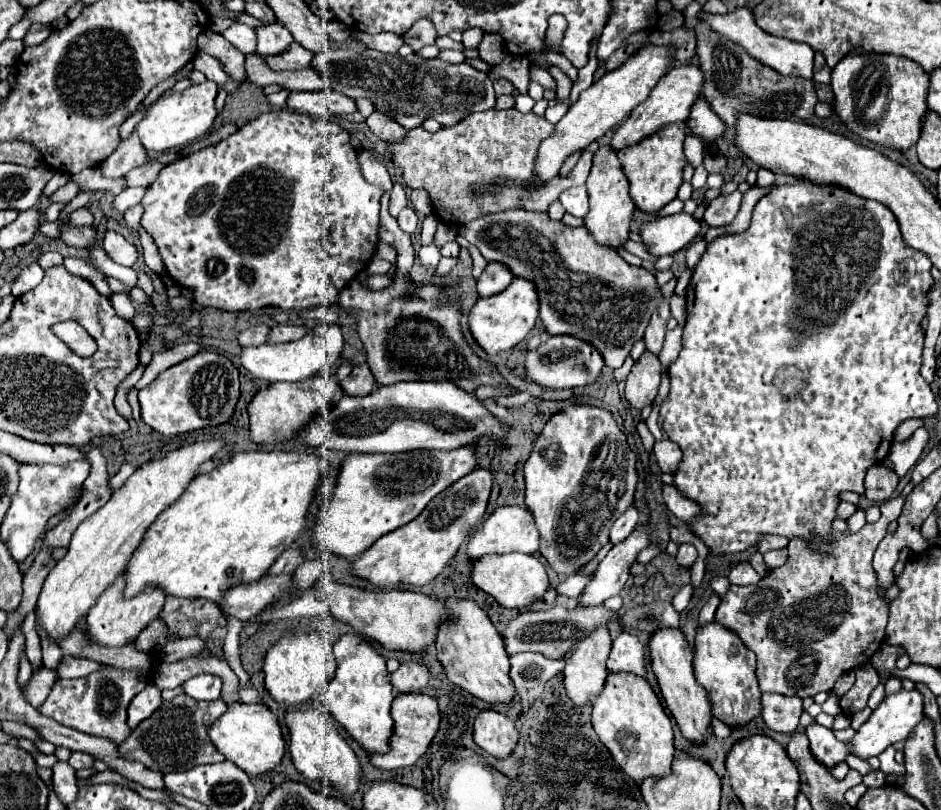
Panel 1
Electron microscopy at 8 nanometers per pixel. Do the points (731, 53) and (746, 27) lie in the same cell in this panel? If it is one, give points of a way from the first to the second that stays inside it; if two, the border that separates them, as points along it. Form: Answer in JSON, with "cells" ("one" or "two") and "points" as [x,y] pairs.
{"cells":"two","points":[[704,22],[707,22],[713,28],[713,31],[727,36],[732,42],[745,48],[746,52],[752,55],[752,58],[759,60],[769,68]]}

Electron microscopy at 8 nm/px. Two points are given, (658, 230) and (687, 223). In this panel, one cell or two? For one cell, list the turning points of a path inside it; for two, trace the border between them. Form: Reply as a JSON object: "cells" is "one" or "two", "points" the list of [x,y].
{"cells":"one","points":[[673,231]]}

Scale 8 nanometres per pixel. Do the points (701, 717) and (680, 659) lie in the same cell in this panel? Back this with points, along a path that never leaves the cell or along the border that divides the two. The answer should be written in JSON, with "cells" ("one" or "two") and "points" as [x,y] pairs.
{"cells":"one","points":[[692,689]]}

